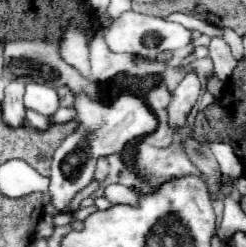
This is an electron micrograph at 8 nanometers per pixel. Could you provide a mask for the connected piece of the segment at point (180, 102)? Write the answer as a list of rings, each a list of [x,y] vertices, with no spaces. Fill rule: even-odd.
[[[191,72],[177,86],[177,90],[173,92],[171,102],[169,102],[169,122],[171,122],[173,128],[177,128],[177,126],[181,126],[185,122],[185,116],[191,110],[191,106],[195,104],[199,94],[201,94],[199,78],[197,78],[197,74]]]

